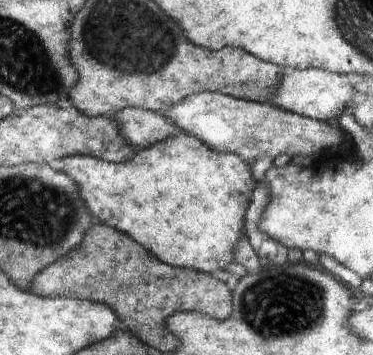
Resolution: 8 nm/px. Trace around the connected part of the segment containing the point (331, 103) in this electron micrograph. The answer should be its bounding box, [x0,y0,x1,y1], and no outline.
[271,67,354,122]

